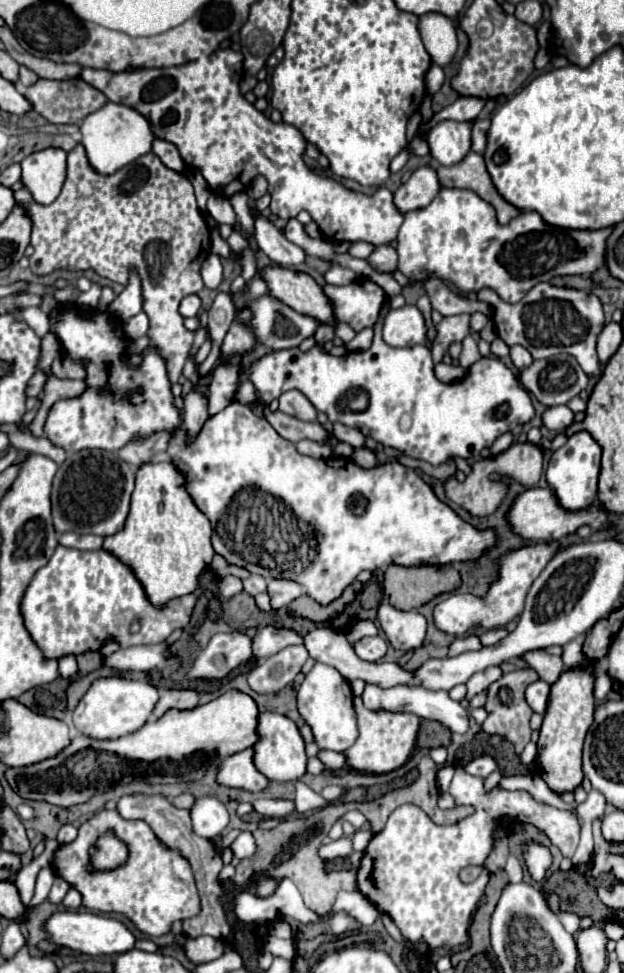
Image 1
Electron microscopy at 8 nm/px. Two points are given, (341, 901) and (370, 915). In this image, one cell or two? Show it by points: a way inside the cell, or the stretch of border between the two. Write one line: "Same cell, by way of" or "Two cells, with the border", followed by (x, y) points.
Same cell, by way of (356, 901)

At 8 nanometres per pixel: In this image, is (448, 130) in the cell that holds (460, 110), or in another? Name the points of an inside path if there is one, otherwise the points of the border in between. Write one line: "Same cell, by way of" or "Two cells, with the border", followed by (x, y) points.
Two cells, with the border (426, 132), (434, 124), (444, 120), (471, 123)

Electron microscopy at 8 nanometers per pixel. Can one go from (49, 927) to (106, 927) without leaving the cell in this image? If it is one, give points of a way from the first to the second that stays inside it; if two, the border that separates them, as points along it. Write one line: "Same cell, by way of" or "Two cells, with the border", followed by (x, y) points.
Same cell, by way of (63, 922)

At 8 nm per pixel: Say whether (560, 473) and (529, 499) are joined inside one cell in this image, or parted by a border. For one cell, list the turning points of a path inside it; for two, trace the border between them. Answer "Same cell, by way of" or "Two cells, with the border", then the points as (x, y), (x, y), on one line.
Two cells, with the border (550, 487), (556, 500), (558, 500), (558, 504), (564, 510), (568, 510), (568, 512), (588, 510), (592, 505)

